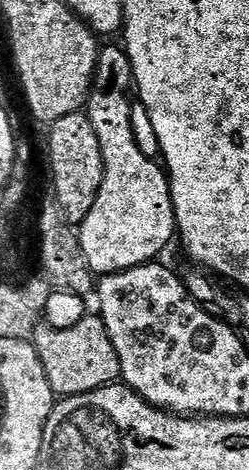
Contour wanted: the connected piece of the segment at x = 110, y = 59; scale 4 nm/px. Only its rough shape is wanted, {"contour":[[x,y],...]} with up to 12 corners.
{"contour":[[98,51],[84,113],[104,180],[76,230],[95,276],[176,238],[169,177],[132,133],[134,69]]}

